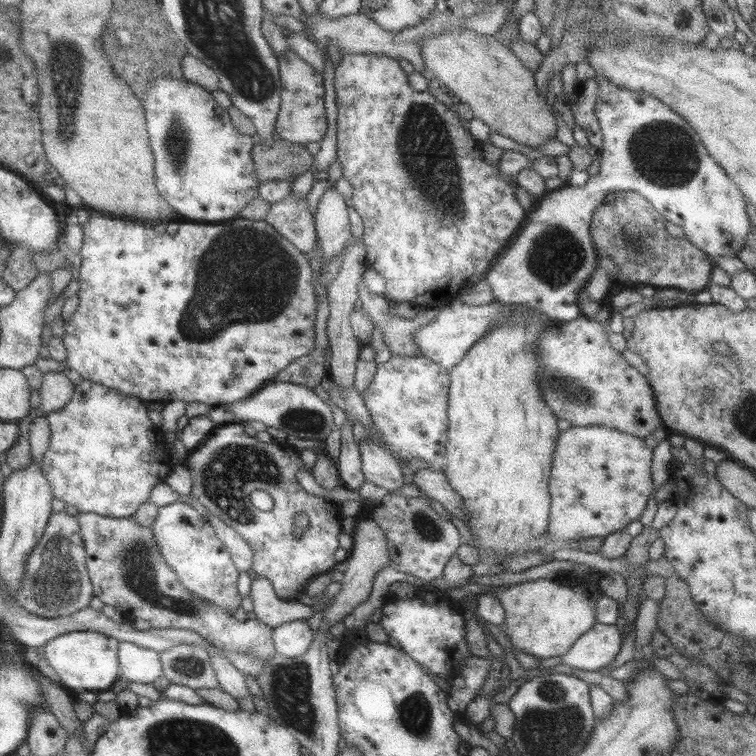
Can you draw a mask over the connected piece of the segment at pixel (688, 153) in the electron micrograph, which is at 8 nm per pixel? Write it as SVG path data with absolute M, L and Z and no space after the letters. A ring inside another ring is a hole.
M595 74L592 82L597 82L593 112L602 135L602 147L597 154L600 159L599 172L589 176L581 187L566 184L564 188L547 192L545 197L537 200L538 204L525 215L517 236L511 238L489 271L481 276L489 283L495 302L535 308L553 322L569 322L582 314L578 306L579 290L597 268L596 252L589 230L590 220L594 215L593 209L601 206L603 197L609 194L630 191L640 195L665 221L681 227L684 237L693 246L703 250L713 265L717 258L737 257L737 252L746 244L745 237L750 229L750 220L745 211L747 201L743 194L727 177L723 168L709 157L699 136L683 117L674 113L656 96L619 87L601 74Z

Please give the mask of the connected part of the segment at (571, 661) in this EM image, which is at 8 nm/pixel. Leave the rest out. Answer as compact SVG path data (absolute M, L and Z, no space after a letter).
M596 623L560 657L560 669L598 671L613 662L621 644L620 630L615 625Z

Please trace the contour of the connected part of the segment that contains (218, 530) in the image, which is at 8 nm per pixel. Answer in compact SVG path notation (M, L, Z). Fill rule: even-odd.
M207 513L205 518L213 527L217 538L225 545L235 568L237 568L239 572L247 572L247 570L251 568L251 560L253 560L251 547L247 545L246 541L244 541L237 532L229 528L225 522L221 522L217 516Z

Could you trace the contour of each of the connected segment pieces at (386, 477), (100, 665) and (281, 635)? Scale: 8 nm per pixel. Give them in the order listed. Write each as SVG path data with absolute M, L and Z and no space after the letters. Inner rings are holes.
M361 438L357 447L361 457L361 472L367 482L388 491L403 486L403 471L395 456L377 446L371 438Z
M90 630L71 632L49 640L42 651L57 677L67 690L100 692L107 691L119 680L117 648L120 642L111 636Z
M303 619L285 622L270 632L274 653L289 660L304 654L313 638L314 632Z

